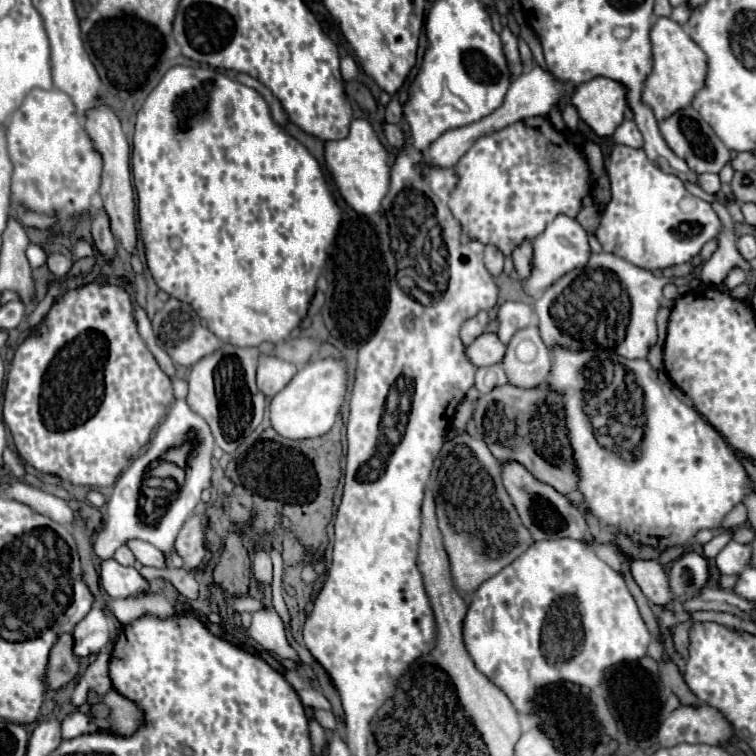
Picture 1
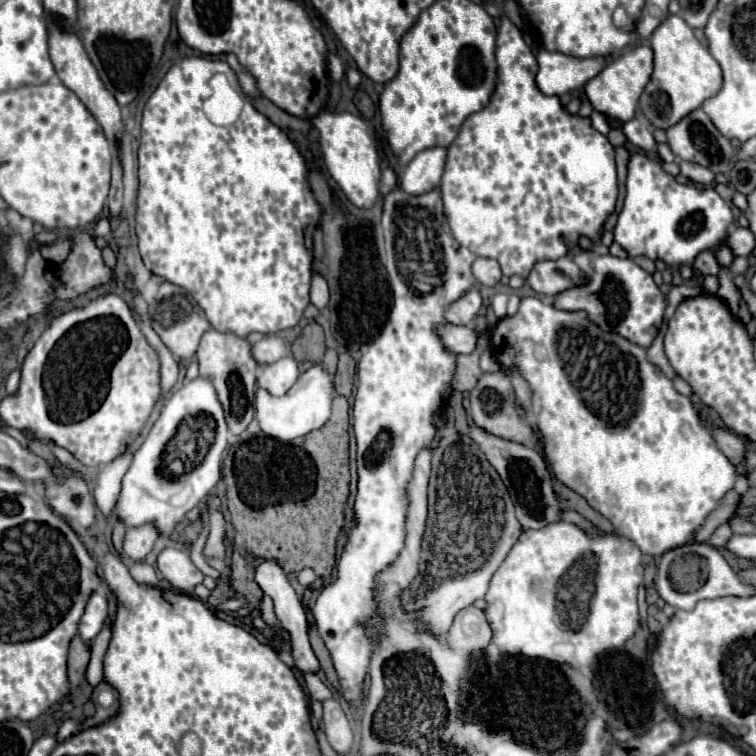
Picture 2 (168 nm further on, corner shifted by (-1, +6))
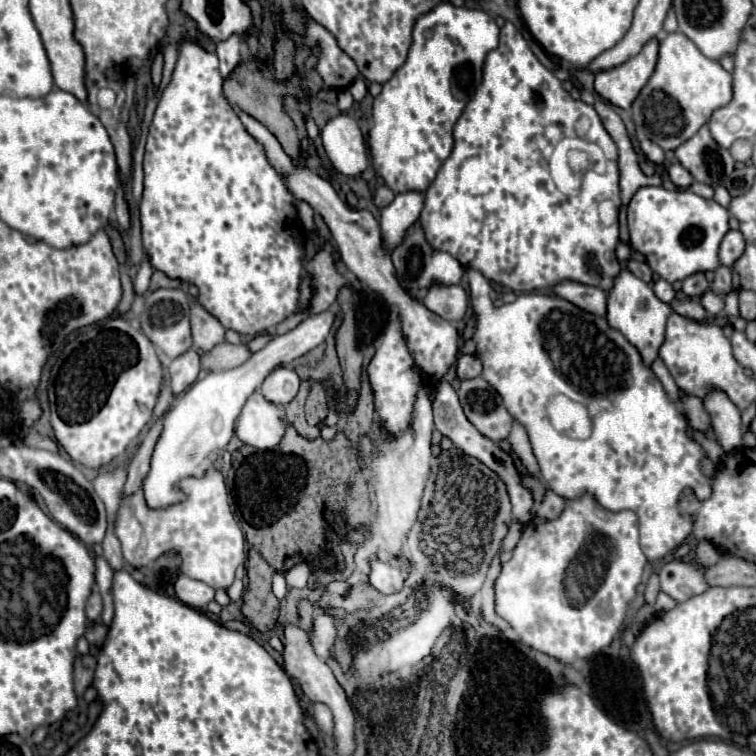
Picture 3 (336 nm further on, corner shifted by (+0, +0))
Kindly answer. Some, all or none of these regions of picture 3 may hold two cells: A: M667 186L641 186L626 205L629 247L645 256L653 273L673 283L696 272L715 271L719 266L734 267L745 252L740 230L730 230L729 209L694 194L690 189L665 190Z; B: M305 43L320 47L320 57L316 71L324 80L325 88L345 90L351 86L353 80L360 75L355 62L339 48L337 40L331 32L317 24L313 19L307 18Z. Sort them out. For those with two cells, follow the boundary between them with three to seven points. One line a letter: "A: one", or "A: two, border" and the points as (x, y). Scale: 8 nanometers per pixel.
A: two, border (729, 228), (722, 237), (718, 247), (718, 258), (722, 264)
B: one

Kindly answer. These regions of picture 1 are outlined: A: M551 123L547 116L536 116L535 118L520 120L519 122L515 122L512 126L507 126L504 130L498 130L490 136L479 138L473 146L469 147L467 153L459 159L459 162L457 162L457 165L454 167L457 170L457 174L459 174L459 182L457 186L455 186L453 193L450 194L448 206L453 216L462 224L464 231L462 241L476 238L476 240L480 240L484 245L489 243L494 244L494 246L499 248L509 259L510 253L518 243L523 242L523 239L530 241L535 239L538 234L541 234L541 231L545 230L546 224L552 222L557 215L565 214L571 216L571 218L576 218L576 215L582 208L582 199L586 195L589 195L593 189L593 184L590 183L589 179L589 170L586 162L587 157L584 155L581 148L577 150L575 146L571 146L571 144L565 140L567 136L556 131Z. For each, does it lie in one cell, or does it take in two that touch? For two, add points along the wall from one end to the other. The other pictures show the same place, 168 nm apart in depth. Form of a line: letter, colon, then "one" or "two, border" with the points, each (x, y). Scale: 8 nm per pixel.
A: one

